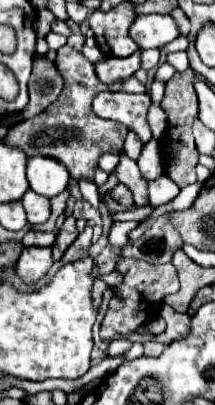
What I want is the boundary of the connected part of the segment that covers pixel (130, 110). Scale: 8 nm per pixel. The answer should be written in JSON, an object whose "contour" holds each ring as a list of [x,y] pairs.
{"contour":[[[100,92],[94,98],[94,114],[104,120],[116,120],[128,130],[136,132],[142,144],[152,140],[152,132],[146,122],[146,110],[150,106],[148,94],[124,94],[124,92]]]}

